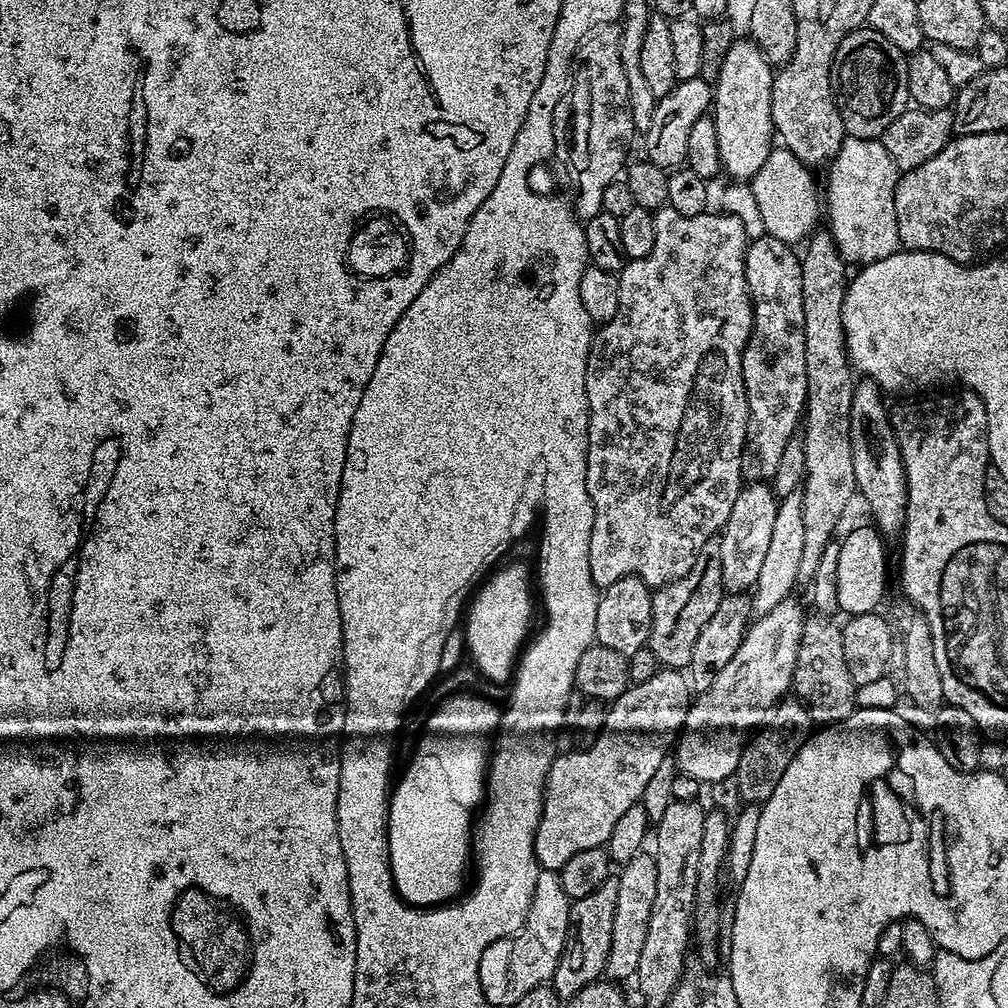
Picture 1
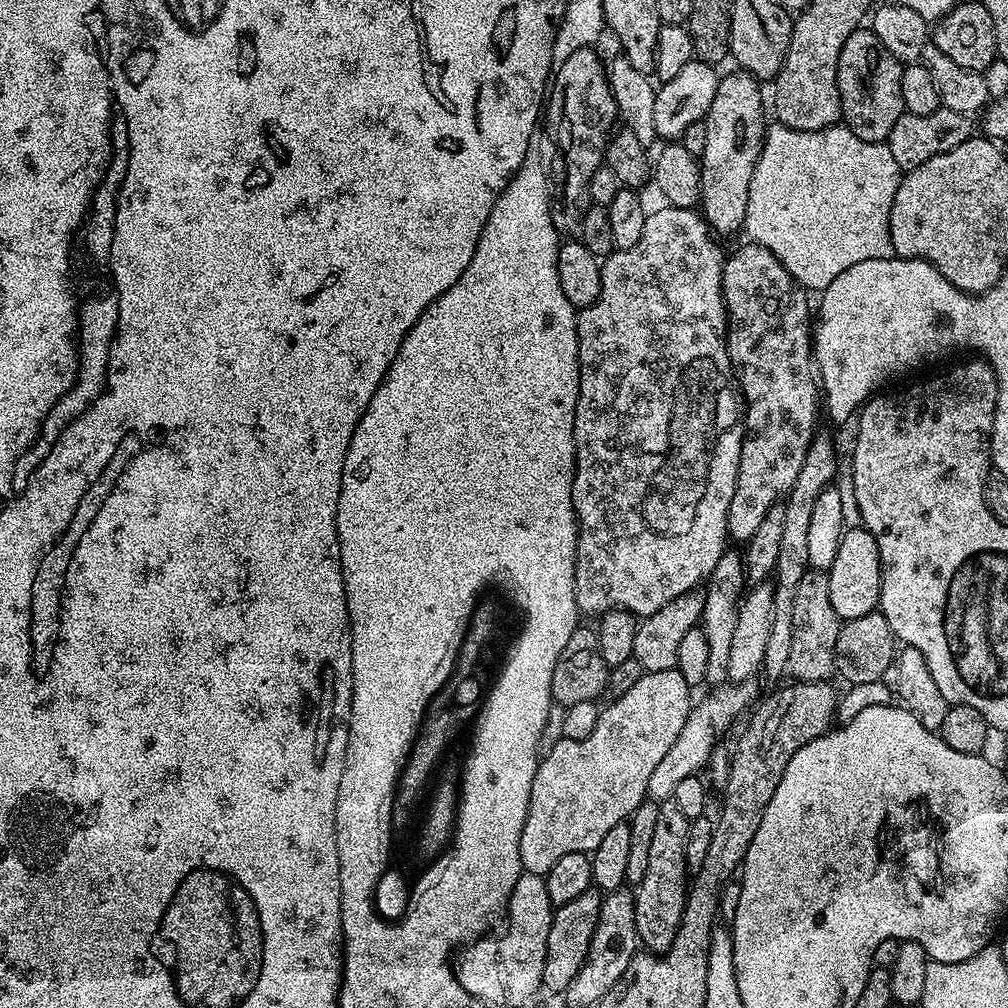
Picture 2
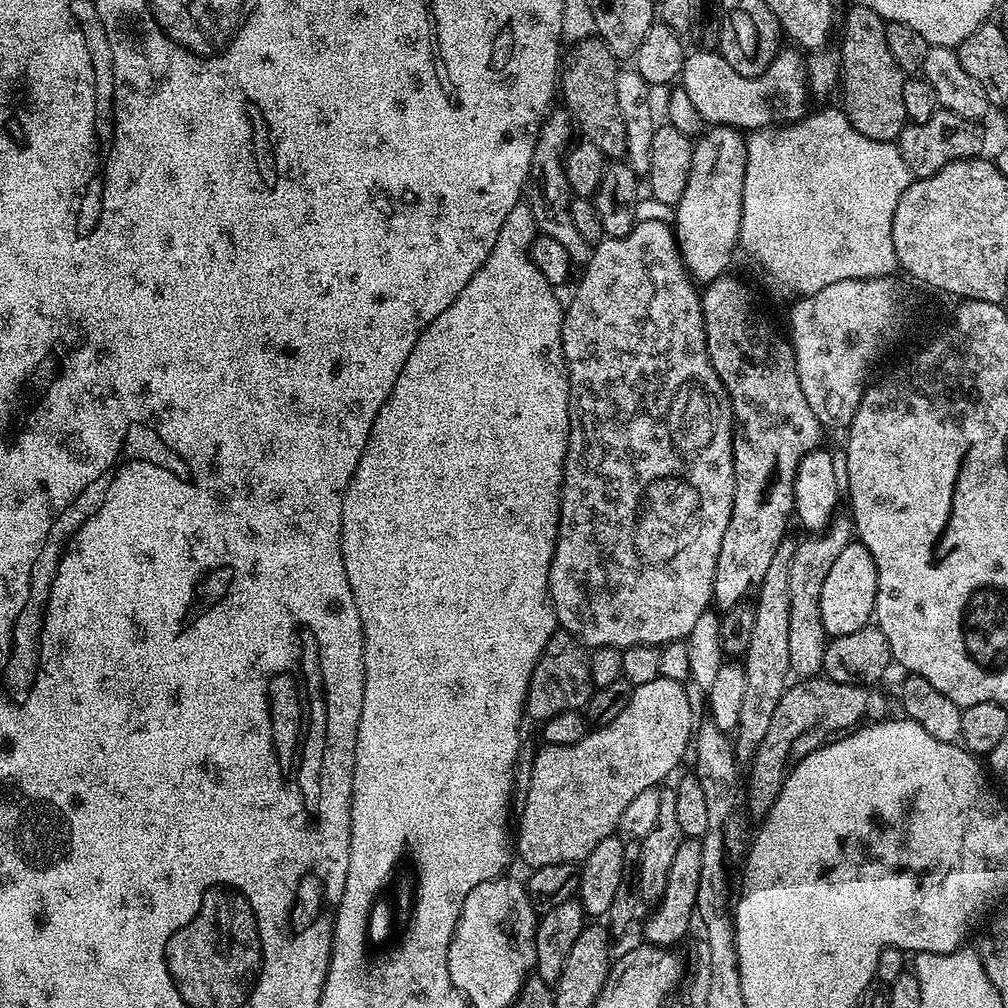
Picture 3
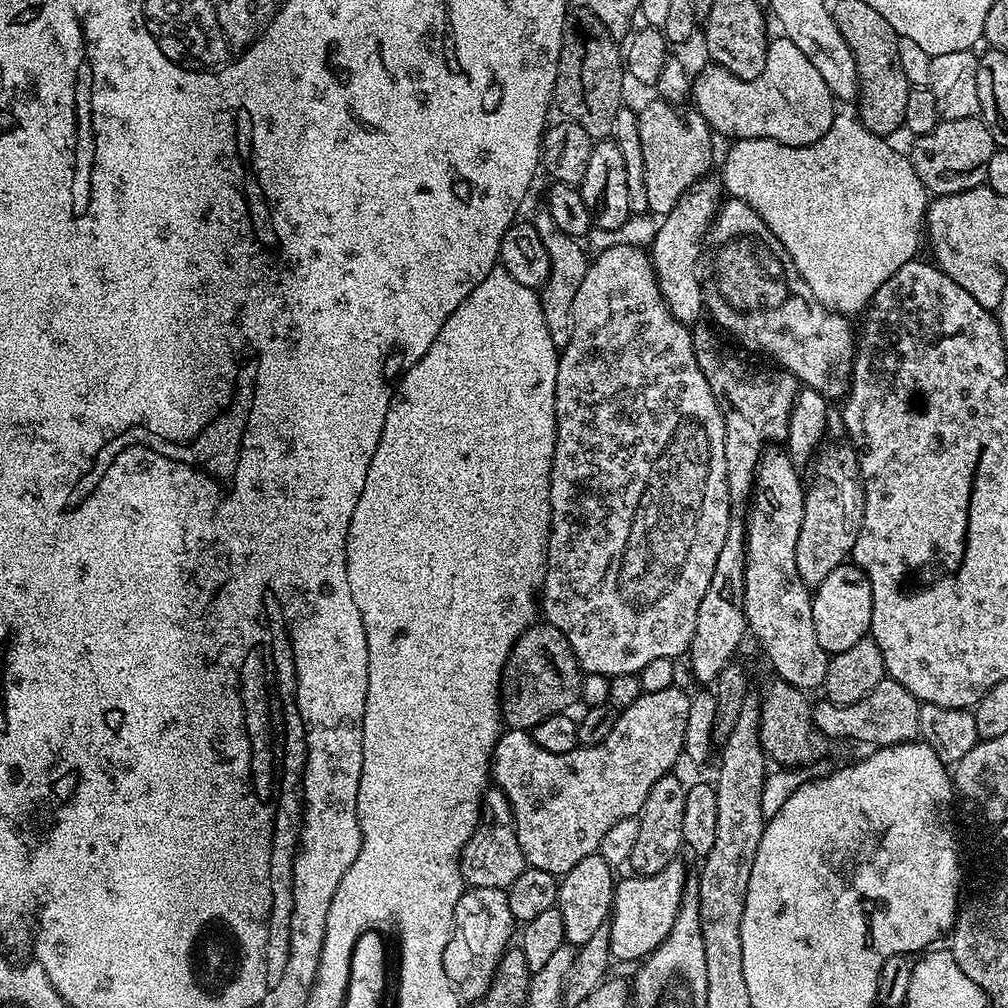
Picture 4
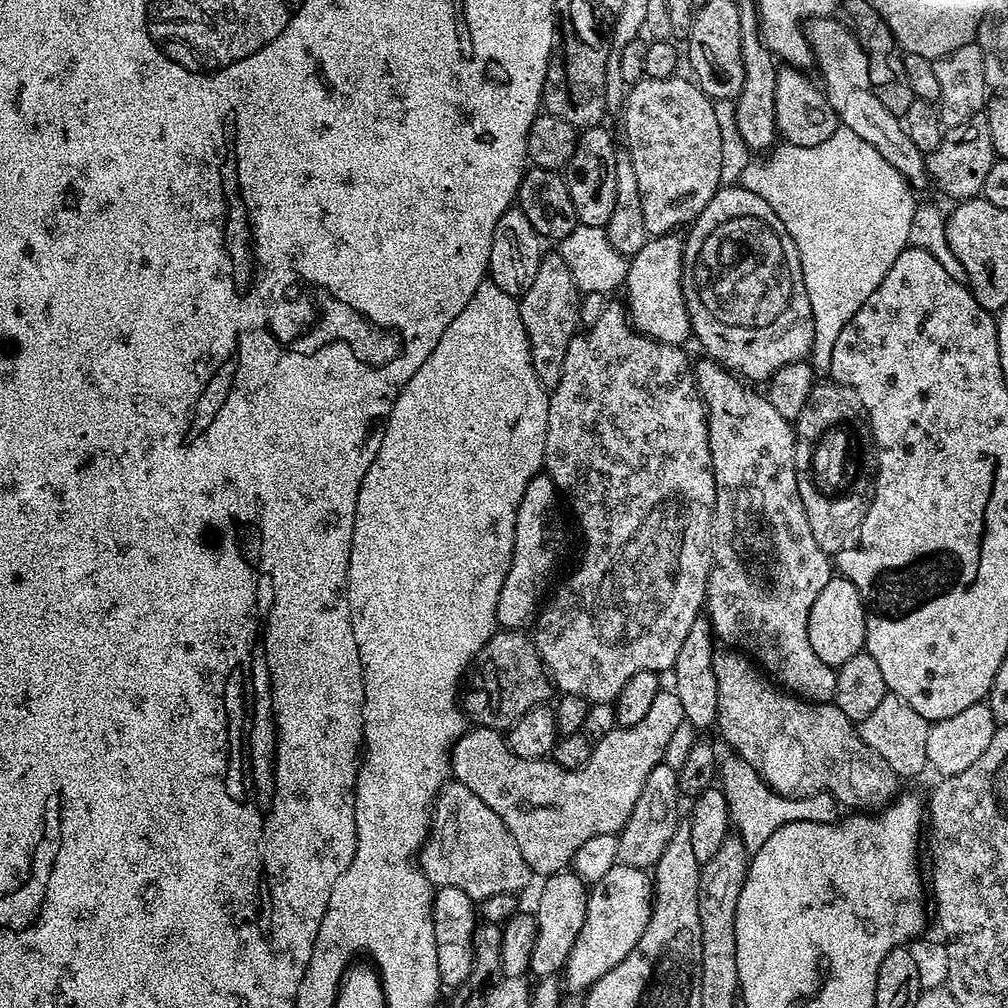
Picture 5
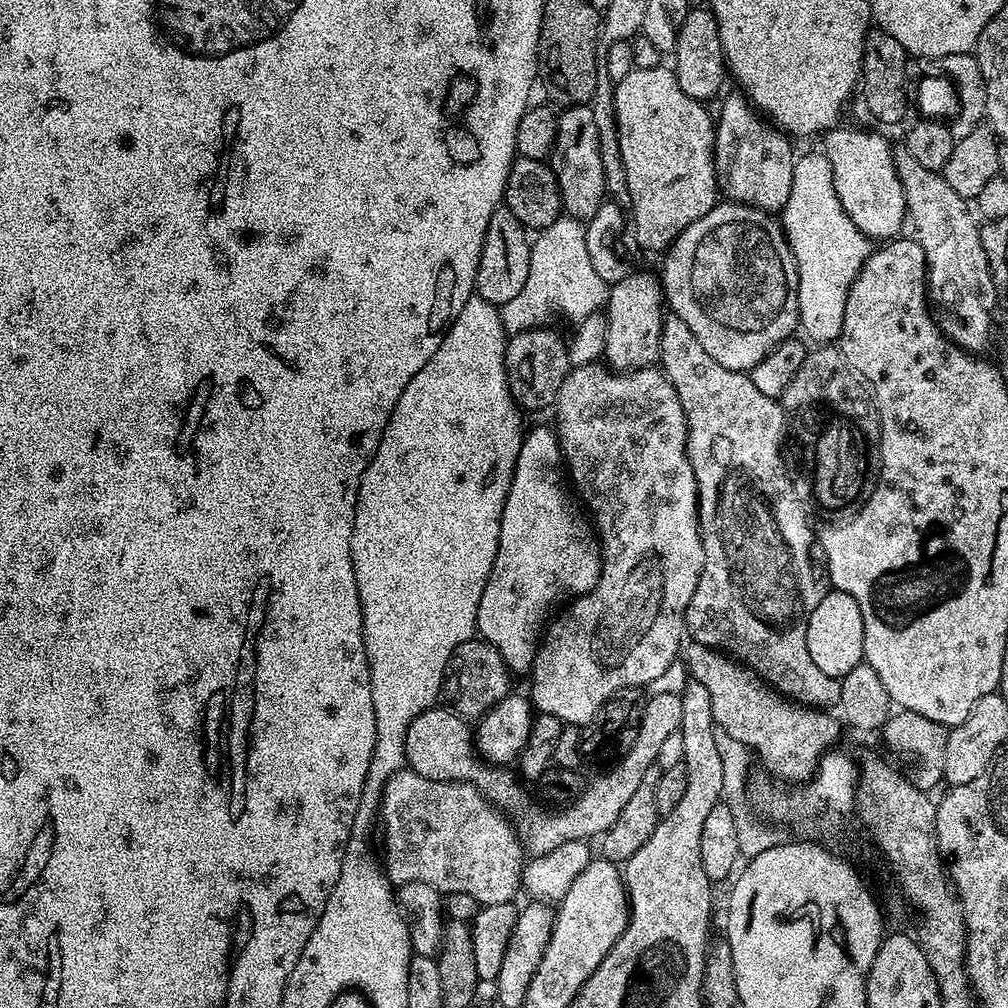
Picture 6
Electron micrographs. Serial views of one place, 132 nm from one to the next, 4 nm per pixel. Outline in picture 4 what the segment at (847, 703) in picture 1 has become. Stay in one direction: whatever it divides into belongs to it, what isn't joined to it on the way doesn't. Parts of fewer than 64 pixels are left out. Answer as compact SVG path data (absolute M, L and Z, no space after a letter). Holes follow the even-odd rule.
M851 443L828 444L817 451L810 461L812 477L807 477L804 489L804 513L802 514L802 530L798 530L798 554L794 559L798 562L798 574L802 574L802 582L810 590L817 588L834 570L851 557L854 542L858 542L860 531L864 525L864 485L858 479L860 475L860 457Z

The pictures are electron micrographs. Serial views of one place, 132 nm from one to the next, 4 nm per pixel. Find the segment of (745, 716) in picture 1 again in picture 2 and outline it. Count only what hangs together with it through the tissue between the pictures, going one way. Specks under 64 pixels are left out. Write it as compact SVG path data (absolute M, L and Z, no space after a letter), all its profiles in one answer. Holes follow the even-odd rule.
M725 682L719 687L713 687L709 696L704 696L693 703L692 708L688 711L686 726L678 733L678 738L674 738L674 746L654 766L654 774L650 774L648 783L648 796L657 802L663 802L671 797L674 786L682 782L682 778L690 778L697 775L709 763L712 752L718 748L716 739L739 718L753 707L757 699L755 683L752 682ZM756 696L756 697L755 697ZM753 699L753 700L752 700ZM749 707L749 708L748 708ZM748 708L748 709L747 709ZM745 711L745 712L744 712ZM744 712L744 713L743 713Z

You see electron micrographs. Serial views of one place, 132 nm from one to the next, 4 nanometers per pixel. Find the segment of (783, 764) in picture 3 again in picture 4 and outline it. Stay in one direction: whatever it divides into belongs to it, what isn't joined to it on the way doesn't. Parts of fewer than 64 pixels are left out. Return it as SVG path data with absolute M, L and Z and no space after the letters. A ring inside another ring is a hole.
M885 678L874 686L870 694L853 704L835 704L827 698L820 698L812 704L812 720L816 728L827 738L832 740L857 740L860 744L872 744L873 749L907 744L920 736L918 714L921 701L916 699L906 686L897 680Z

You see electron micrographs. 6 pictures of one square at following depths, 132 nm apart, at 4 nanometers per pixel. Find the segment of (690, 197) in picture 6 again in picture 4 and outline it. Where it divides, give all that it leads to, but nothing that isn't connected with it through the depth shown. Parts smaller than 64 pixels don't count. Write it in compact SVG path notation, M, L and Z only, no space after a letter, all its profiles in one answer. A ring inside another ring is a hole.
M659 98L639 109L638 138L642 141L642 163L646 169L646 202L651 215L662 218L678 206L678 198L709 175L712 164L712 127L692 106L668 104Z

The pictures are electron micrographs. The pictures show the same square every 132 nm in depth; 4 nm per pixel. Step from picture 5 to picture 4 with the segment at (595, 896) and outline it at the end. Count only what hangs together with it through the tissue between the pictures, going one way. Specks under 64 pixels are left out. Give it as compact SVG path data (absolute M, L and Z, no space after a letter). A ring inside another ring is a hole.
M680 858L672 860L670 866L666 866L666 870L658 870L658 874L628 874L624 881L621 879L617 883L612 893L612 915L606 925L610 930L613 961L639 962L668 937L670 926L674 926L674 918L678 916L684 886L690 880L682 861Z

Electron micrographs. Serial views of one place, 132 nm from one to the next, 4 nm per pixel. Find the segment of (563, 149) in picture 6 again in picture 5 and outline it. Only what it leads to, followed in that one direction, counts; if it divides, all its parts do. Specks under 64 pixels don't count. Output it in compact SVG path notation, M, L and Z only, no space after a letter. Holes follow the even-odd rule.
M604 126L585 128L577 135L574 158L570 158L563 177L570 190L570 202L574 202L574 214L579 223L607 229L610 214L614 214L617 151L615 138Z

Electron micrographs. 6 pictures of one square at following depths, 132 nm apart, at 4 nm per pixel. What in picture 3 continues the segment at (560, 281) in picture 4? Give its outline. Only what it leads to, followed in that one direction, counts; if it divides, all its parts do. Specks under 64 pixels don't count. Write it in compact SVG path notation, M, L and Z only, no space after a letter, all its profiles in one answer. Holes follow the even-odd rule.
M553 111L540 127L540 137L534 146L532 175L526 185L526 203L537 229L543 235L555 238L566 254L570 254L573 265L583 266L592 257L593 245L588 244L586 238L581 238L574 222L570 222L570 206L574 197L564 173L566 153L574 140L574 121L567 111L559 111Z

